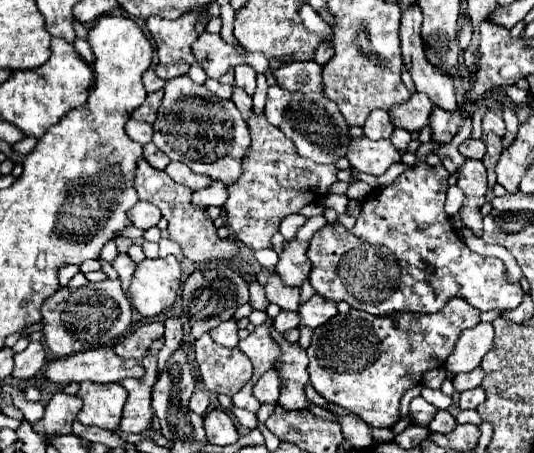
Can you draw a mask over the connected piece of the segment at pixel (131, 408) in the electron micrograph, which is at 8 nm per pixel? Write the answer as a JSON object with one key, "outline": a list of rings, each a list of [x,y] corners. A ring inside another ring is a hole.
{"outline":[[[164,336],[154,340],[146,358],[140,360],[140,364],[144,368],[142,378],[138,378],[138,380],[130,378],[130,380],[120,382],[128,390],[128,400],[126,400],[124,416],[120,422],[120,430],[124,430],[124,432],[140,434],[152,424],[154,412],[150,406],[150,392],[152,392],[152,386],[158,378],[158,362],[156,360],[158,360],[158,352],[162,346],[164,346]]]}

